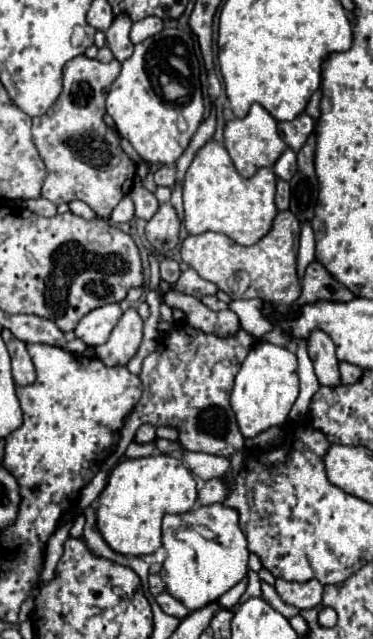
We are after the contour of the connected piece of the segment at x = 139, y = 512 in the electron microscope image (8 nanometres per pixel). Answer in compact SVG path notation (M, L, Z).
M170 454L124 460L114 468L106 488L100 492L96 524L106 544L126 556L154 554L162 546L162 518L166 514L184 514L198 500L196 480L182 460Z

